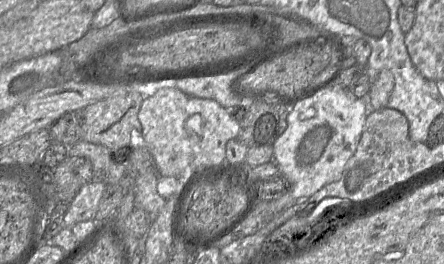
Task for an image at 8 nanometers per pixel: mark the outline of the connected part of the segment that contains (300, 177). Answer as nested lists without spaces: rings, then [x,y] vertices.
[[[339,81],[335,85],[322,89],[318,91],[316,94],[314,94],[313,96],[296,103],[287,116],[287,129],[281,134],[281,136],[277,139],[277,141],[273,145],[274,147],[273,161],[278,166],[282,177],[289,184],[289,190],[282,197],[274,199],[274,200],[270,200],[271,206],[270,206],[270,209],[268,210],[268,215],[277,215],[278,213],[295,205],[297,202],[304,202],[305,200],[307,200],[309,197],[314,195],[316,192],[318,192],[321,188],[323,188],[327,184],[330,184],[332,182],[339,180],[344,171],[346,163],[356,151],[357,145],[360,141],[362,132],[364,130],[366,118],[367,118],[367,98],[355,97],[353,94],[350,93],[348,88],[342,87]]]

